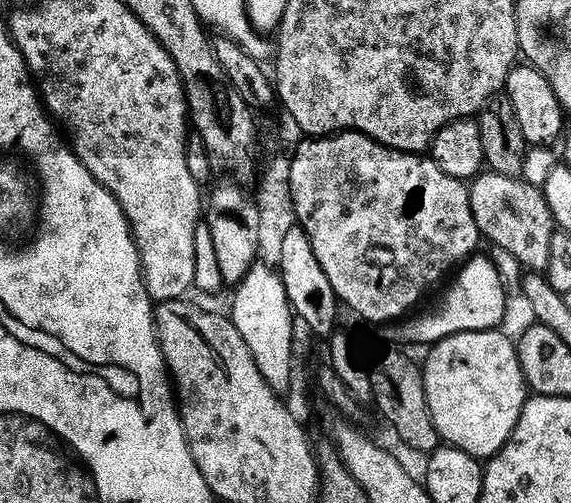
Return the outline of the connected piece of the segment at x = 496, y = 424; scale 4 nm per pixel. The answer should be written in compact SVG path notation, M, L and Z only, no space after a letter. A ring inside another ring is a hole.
M496 328L494 330L470 330L469 332L457 332L442 338L440 342L434 343L430 347L431 350L427 354L427 359L422 359L421 369L423 371L423 383L425 384L425 400L429 404L429 416L433 420L433 428L437 428L440 439L446 445L456 446L461 452L471 454L474 458L486 460L492 454L496 454L504 444L507 443L507 438L513 432L513 428L517 424L517 416L521 412L523 403L529 397L529 387L523 380L523 373L521 372L521 364L519 363L519 351L516 343L511 342L502 334L502 329Z

